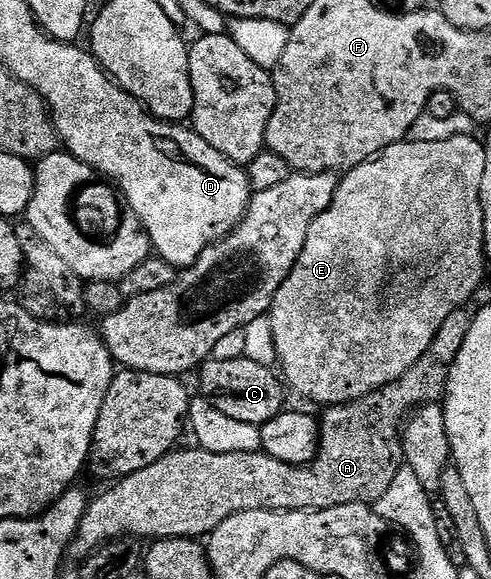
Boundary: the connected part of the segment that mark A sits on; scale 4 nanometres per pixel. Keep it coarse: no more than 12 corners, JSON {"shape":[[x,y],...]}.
{"shape":[[469,332],[320,416],[308,466],[169,451],[86,506],[68,554],[207,537],[236,511],[376,504]]}

